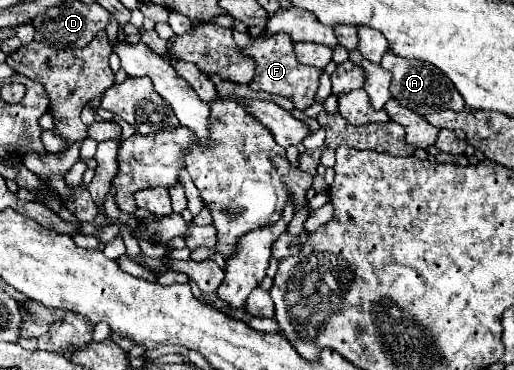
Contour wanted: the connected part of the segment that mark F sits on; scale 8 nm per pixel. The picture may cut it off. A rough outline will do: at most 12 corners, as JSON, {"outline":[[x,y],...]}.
{"outline":[[284,33],[256,37],[252,89],[282,95],[304,111],[320,71],[296,61]]}

